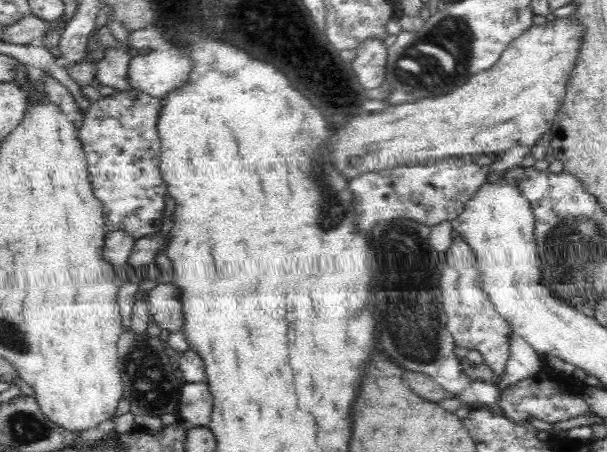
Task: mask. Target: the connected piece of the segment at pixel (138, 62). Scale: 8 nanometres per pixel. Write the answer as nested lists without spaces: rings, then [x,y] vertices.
[[[172,46],[151,51],[131,59],[128,83],[134,90],[162,100],[170,91],[180,89],[188,78],[191,65],[189,57]]]

